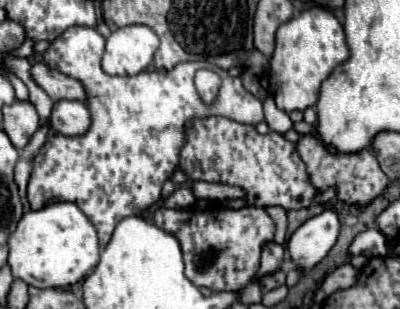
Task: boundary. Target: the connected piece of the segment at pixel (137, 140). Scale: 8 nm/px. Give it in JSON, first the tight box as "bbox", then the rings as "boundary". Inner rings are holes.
{"bbox":[27,27,263,247],"boundary":[[[69,27],[63,35],[59,35],[49,45],[49,49],[43,53],[43,61],[51,69],[67,73],[85,85],[87,99],[91,99],[91,117],[93,117],[93,125],[89,131],[105,131],[105,155],[103,155],[103,145],[99,145],[99,139],[93,141],[93,137],[95,137],[93,133],[85,133],[81,137],[65,137],[59,133],[51,133],[47,137],[45,145],[39,149],[39,155],[35,155],[35,159],[33,159],[33,171],[31,171],[29,185],[27,185],[27,201],[29,201],[31,209],[39,209],[55,199],[77,203],[79,209],[95,225],[101,247],[105,247],[109,243],[113,229],[121,219],[131,217],[131,215],[141,215],[147,207],[151,207],[153,203],[159,201],[163,183],[175,173],[177,163],[179,163],[179,149],[185,141],[185,121],[189,121],[193,117],[209,117],[209,115],[229,117],[237,123],[247,123],[247,125],[257,125],[259,121],[263,121],[261,101],[255,99],[243,87],[239,77],[231,77],[227,71],[223,71],[211,63],[189,61],[189,63],[179,63],[179,65],[175,65],[175,69],[165,71],[165,73],[145,71],[135,77],[111,77],[101,69],[103,49],[105,49],[105,39],[99,33],[95,33],[95,29]],[[201,67],[215,71],[223,81],[219,95],[211,105],[201,101],[201,97],[193,85],[195,71],[199,71]]]}

